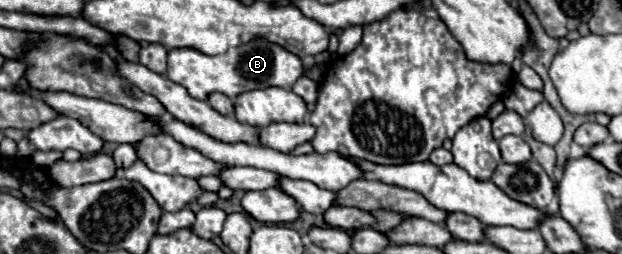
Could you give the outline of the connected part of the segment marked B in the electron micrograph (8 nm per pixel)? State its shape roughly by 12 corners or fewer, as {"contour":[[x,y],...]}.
{"contour":[[268,40],[224,56],[168,52],[172,82],[206,100],[292,88],[302,60]]}

